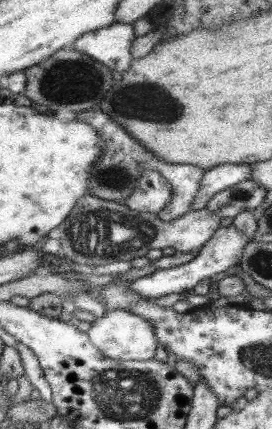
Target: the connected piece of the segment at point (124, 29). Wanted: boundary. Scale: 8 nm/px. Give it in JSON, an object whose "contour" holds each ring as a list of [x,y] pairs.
{"contour":[[[116,20],[112,25],[84,33],[72,47],[76,52],[94,58],[108,70],[112,69],[122,74],[131,65],[133,58],[130,47],[134,38],[132,25]]]}

